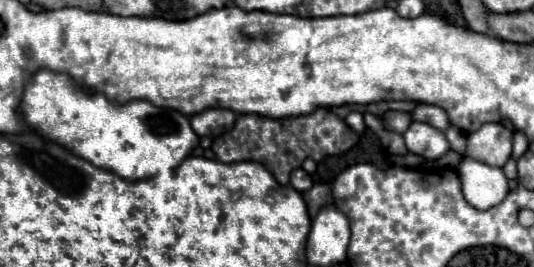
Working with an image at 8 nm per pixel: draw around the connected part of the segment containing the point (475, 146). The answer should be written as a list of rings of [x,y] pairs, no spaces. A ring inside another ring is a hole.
[[[488,122],[480,126],[480,130],[468,134],[468,148],[466,154],[482,160],[492,166],[504,166],[512,156],[512,130],[504,128],[502,124]]]

